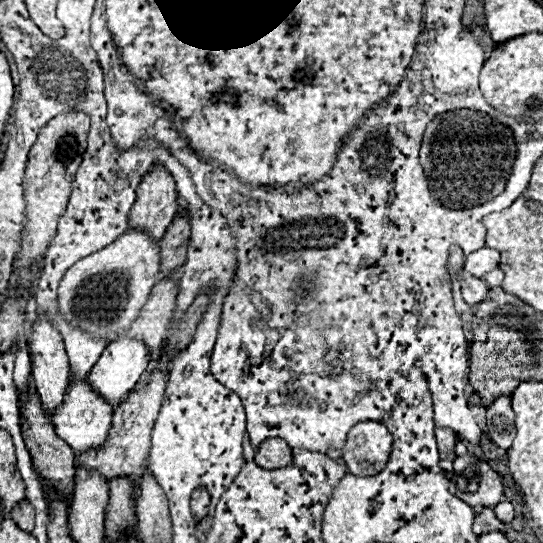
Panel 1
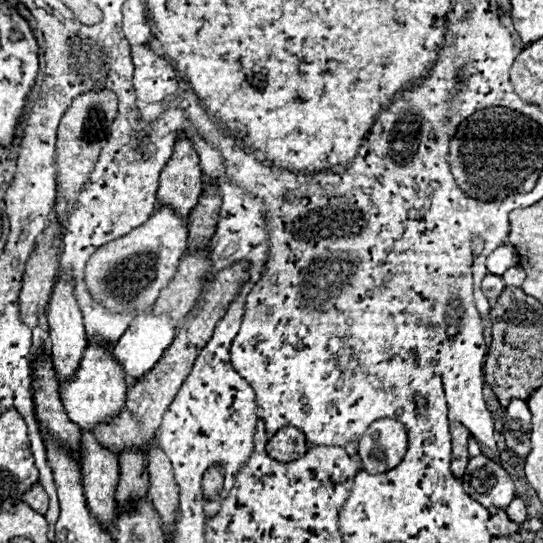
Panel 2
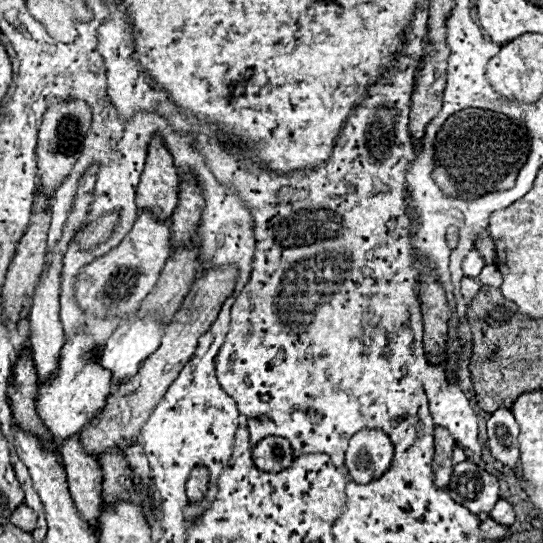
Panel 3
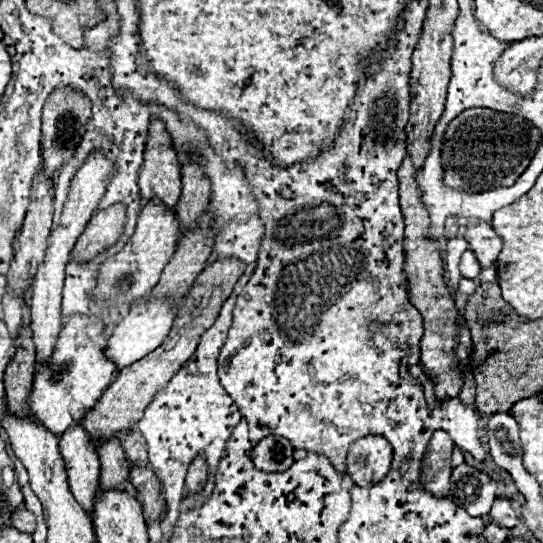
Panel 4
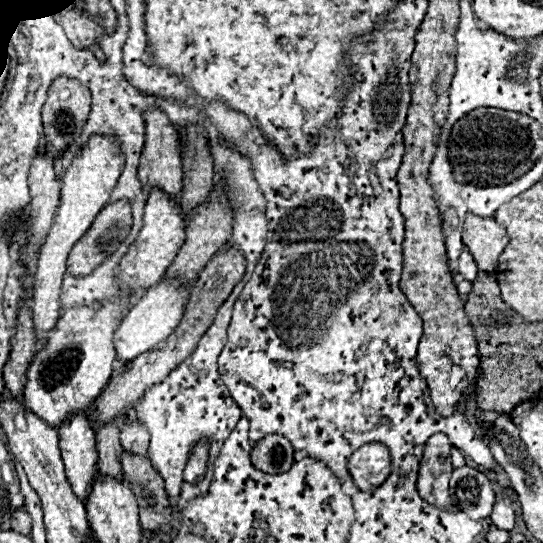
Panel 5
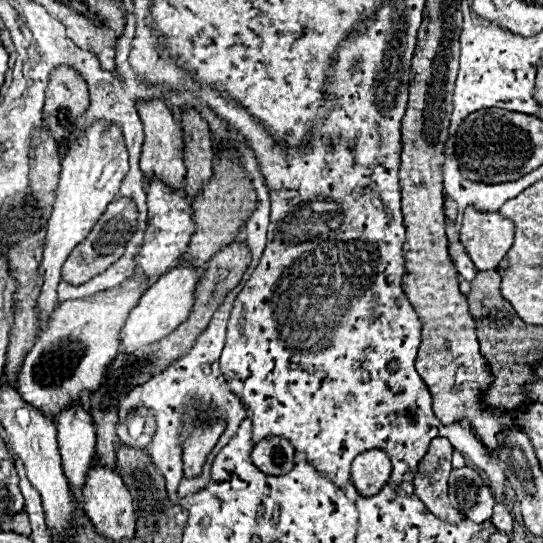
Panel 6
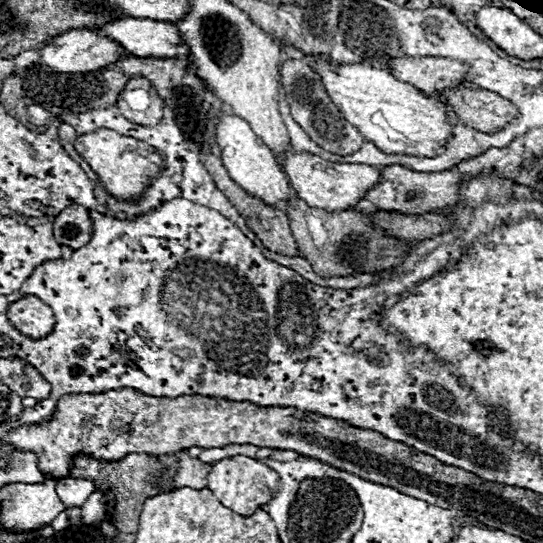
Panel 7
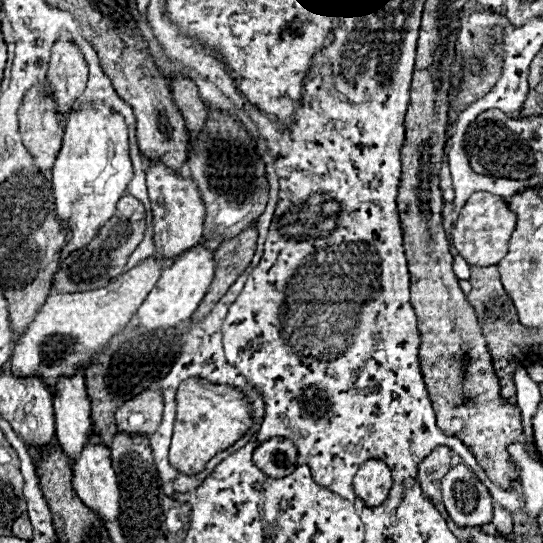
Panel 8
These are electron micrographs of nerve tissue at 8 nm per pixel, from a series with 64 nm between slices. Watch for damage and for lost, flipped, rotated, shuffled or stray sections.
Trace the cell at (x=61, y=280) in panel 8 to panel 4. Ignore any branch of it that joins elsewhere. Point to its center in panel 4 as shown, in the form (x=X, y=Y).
(x=105, y=228)

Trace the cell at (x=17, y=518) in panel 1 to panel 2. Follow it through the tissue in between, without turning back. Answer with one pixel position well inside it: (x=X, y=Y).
(x=37, y=498)

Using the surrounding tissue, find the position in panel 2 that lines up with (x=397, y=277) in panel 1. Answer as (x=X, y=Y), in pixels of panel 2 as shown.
(x=418, y=272)

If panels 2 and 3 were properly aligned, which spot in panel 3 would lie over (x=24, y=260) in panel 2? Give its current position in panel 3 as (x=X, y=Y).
(x=3, y=279)

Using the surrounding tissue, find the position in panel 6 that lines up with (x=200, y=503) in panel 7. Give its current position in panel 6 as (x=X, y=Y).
(x=514, y=269)

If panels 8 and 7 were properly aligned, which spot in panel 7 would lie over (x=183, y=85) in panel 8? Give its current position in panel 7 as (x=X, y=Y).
(x=456, y=224)

